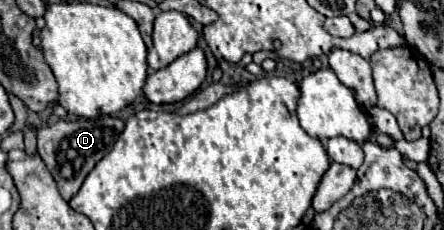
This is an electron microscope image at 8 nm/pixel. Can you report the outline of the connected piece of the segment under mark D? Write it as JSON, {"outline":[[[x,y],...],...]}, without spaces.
{"outline":[[[96,117],[96,119],[74,119],[66,121],[60,119],[54,125],[48,125],[38,131],[38,153],[48,165],[52,177],[58,183],[60,195],[70,201],[76,191],[80,189],[86,175],[92,171],[92,167],[108,153],[112,151],[112,143],[120,137],[120,131],[124,131],[124,121],[118,117]]]}

